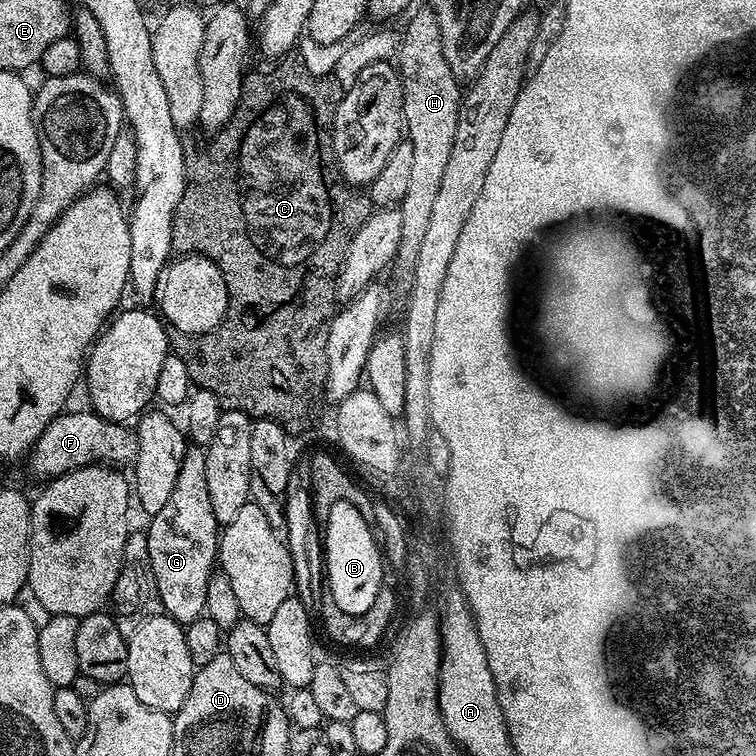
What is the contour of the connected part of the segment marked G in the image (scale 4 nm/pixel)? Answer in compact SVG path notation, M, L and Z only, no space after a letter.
M192 446L185 451L182 470L178 470L178 482L174 482L174 490L166 506L150 516L146 527L150 566L154 582L158 582L164 612L182 626L205 615L208 583L218 564L218 541L222 528L210 506L204 454L205 449L200 446Z

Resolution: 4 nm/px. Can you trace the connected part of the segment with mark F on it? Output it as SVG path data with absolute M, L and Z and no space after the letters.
M65 410L52 419L46 430L42 430L35 446L32 447L30 461L32 460L32 468L38 475L51 478L85 468L88 464L103 462L108 466L131 465L136 459L137 450L135 431L127 423L109 422L91 410Z

